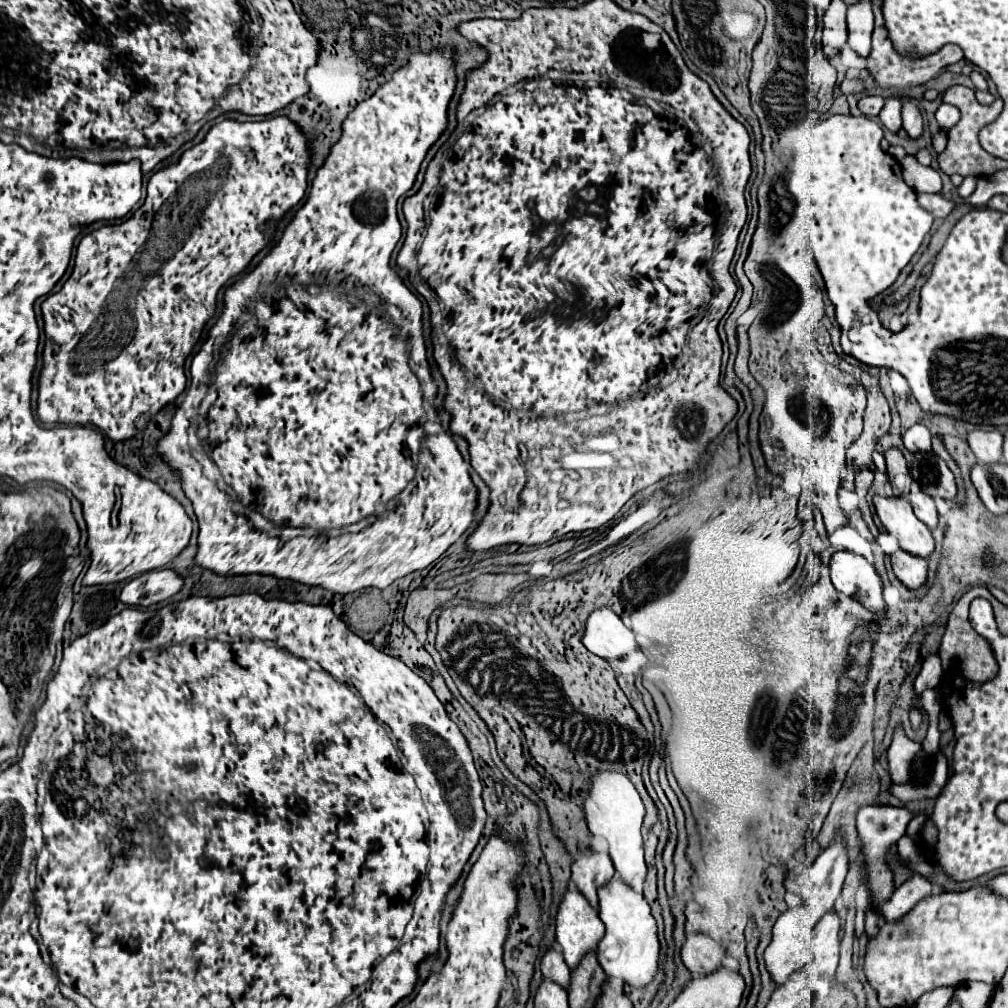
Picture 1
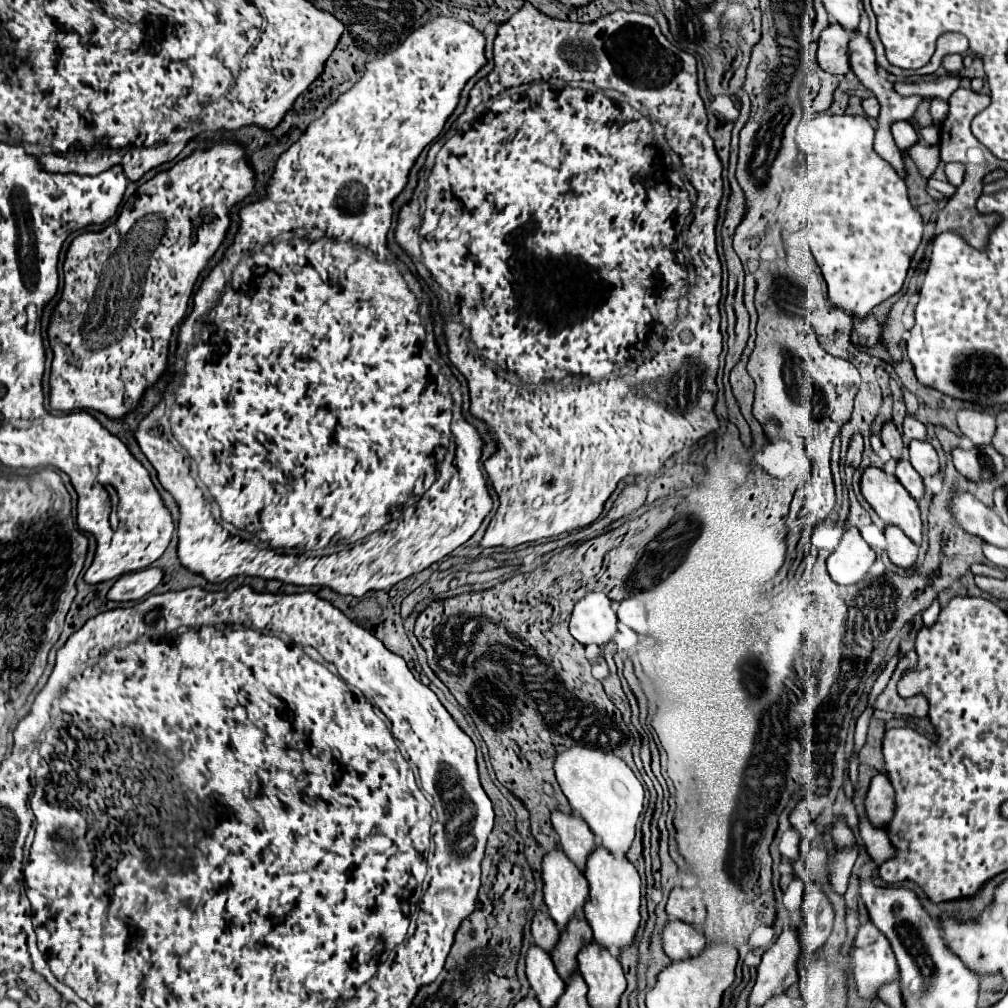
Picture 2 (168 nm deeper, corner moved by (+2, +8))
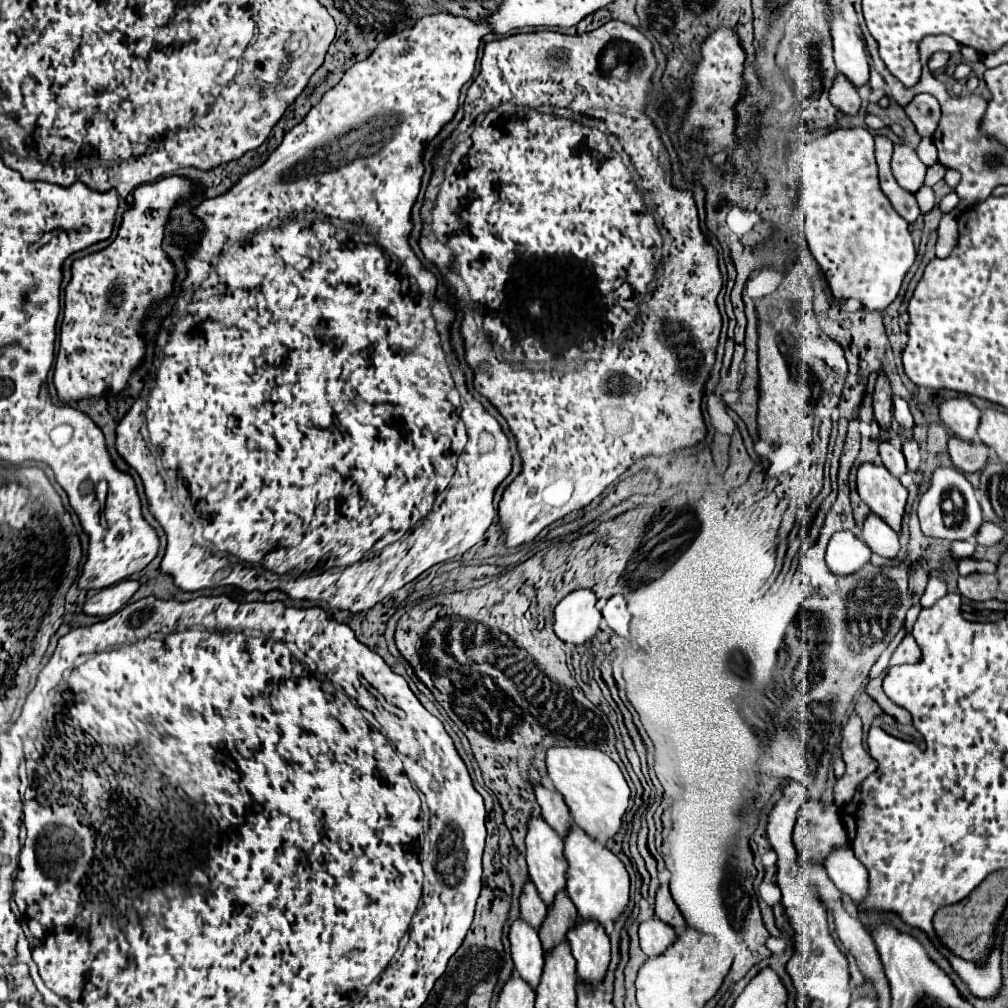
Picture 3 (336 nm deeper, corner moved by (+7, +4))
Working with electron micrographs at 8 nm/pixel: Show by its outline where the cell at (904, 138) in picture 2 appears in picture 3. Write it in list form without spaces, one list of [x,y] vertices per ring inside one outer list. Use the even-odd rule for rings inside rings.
[[[897,142],[891,166],[893,166],[893,174],[895,174],[897,184],[905,192],[915,196],[919,192],[919,188],[923,186],[925,170],[927,170],[927,166],[919,160],[915,150],[905,146],[905,144],[901,144],[901,142]]]

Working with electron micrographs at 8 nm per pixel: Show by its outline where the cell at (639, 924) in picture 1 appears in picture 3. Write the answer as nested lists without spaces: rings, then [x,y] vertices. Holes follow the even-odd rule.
[[[575,822],[563,838],[563,856],[567,860],[567,894],[579,910],[581,918],[593,918],[603,926],[613,922],[629,902],[629,874],[623,862],[607,850],[605,844],[589,838]]]

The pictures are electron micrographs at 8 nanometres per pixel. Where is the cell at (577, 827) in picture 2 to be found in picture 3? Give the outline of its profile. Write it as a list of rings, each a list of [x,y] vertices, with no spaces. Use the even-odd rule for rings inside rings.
[[[533,784],[535,788],[535,796],[537,796],[537,804],[541,806],[541,816],[545,822],[549,822],[549,826],[559,834],[565,836],[565,832],[571,826],[571,816],[567,810],[565,800],[561,798],[559,792],[549,790],[541,784]]]

